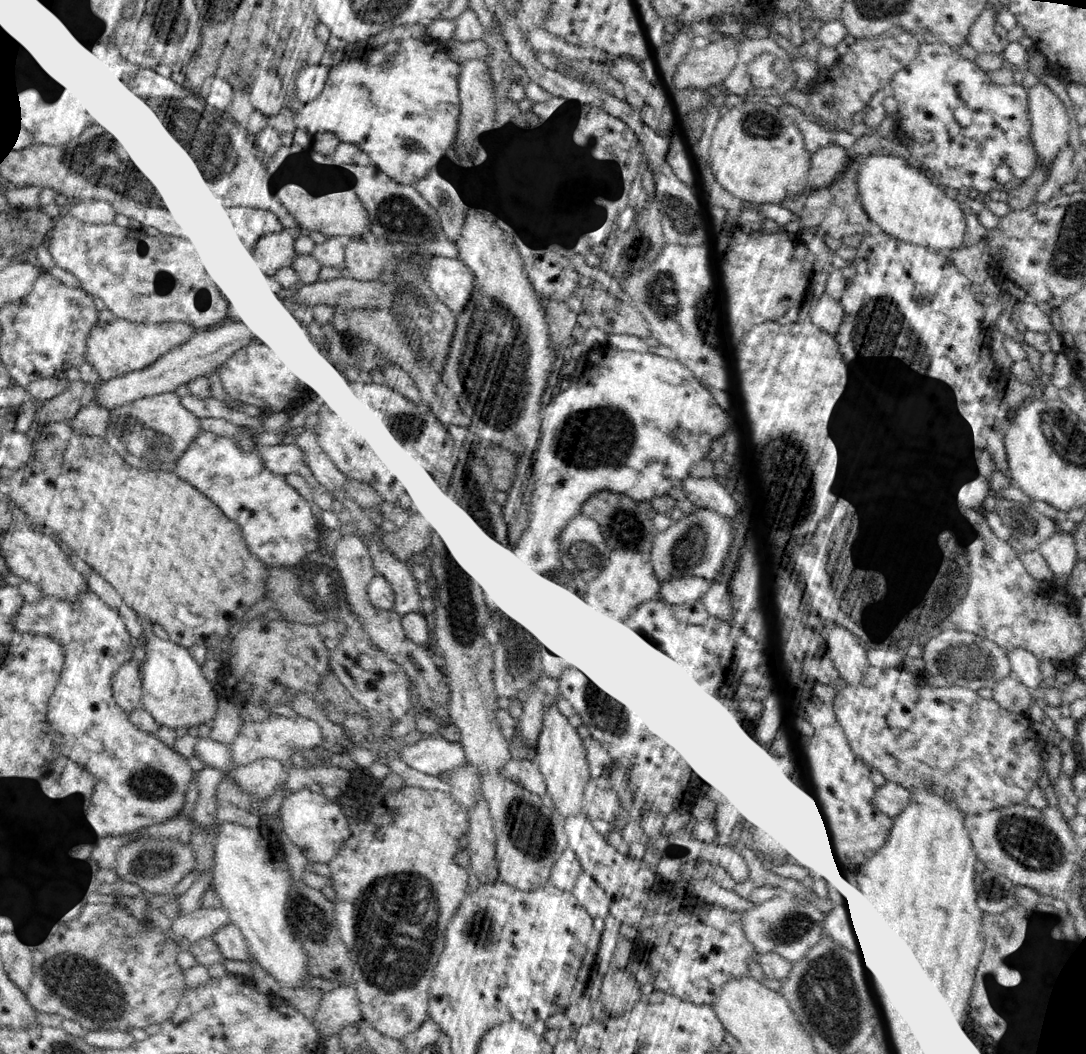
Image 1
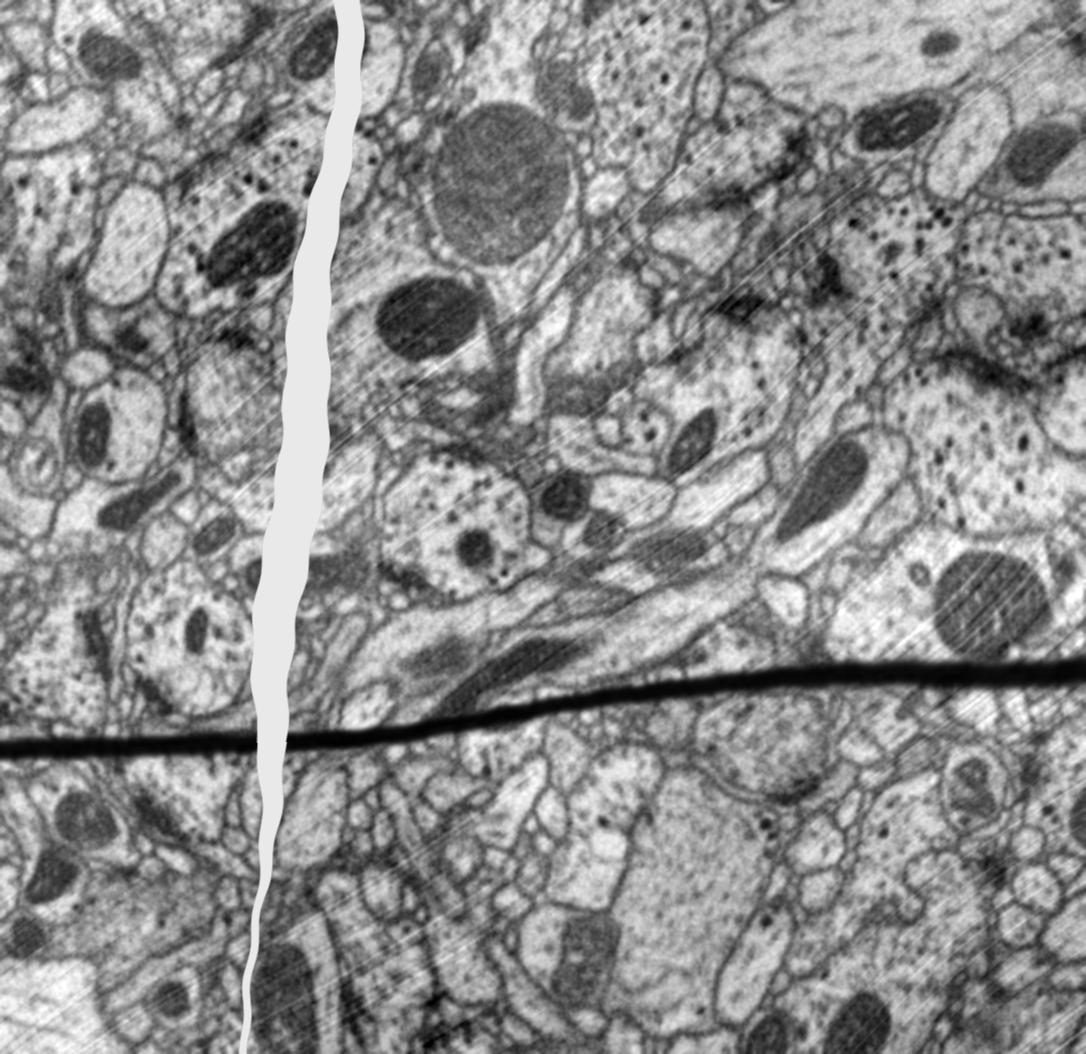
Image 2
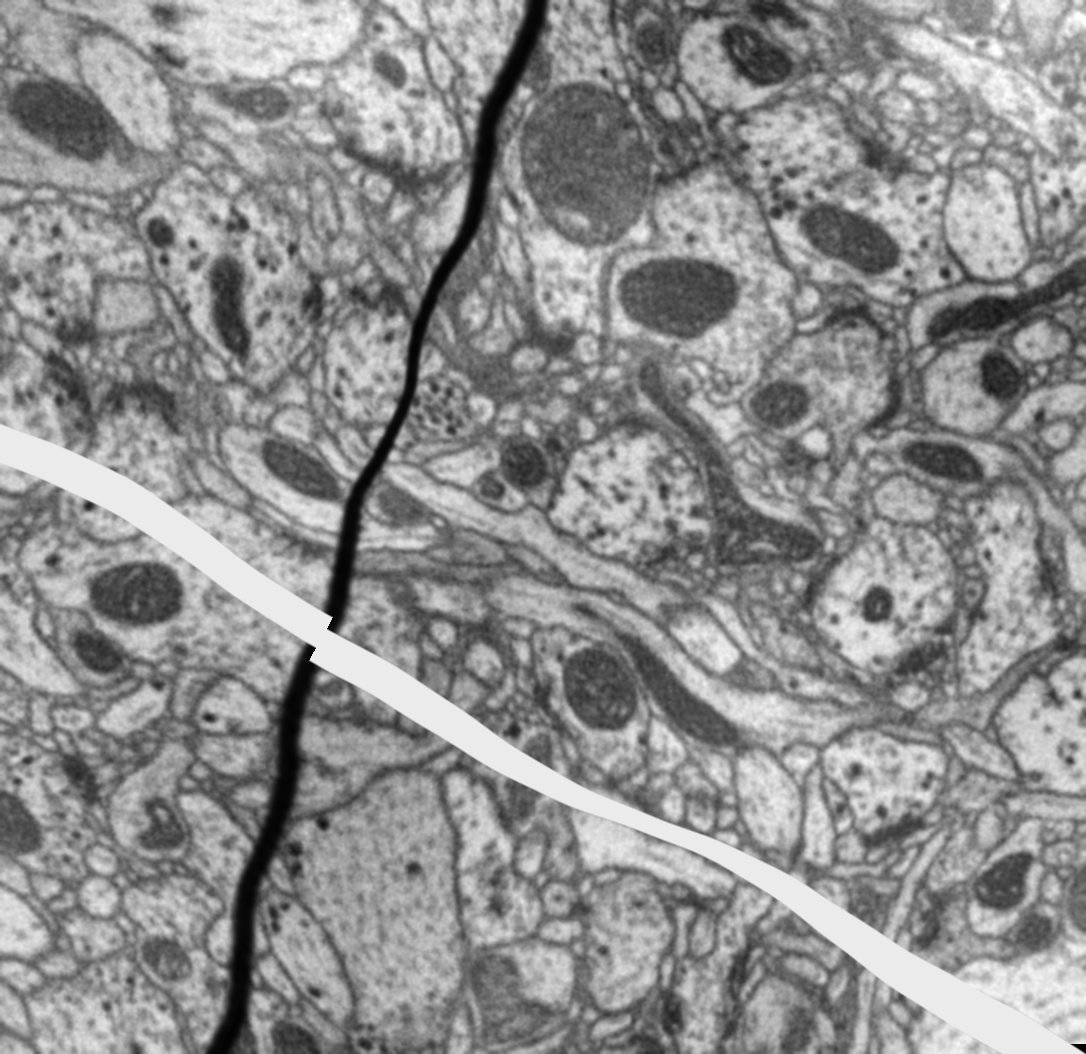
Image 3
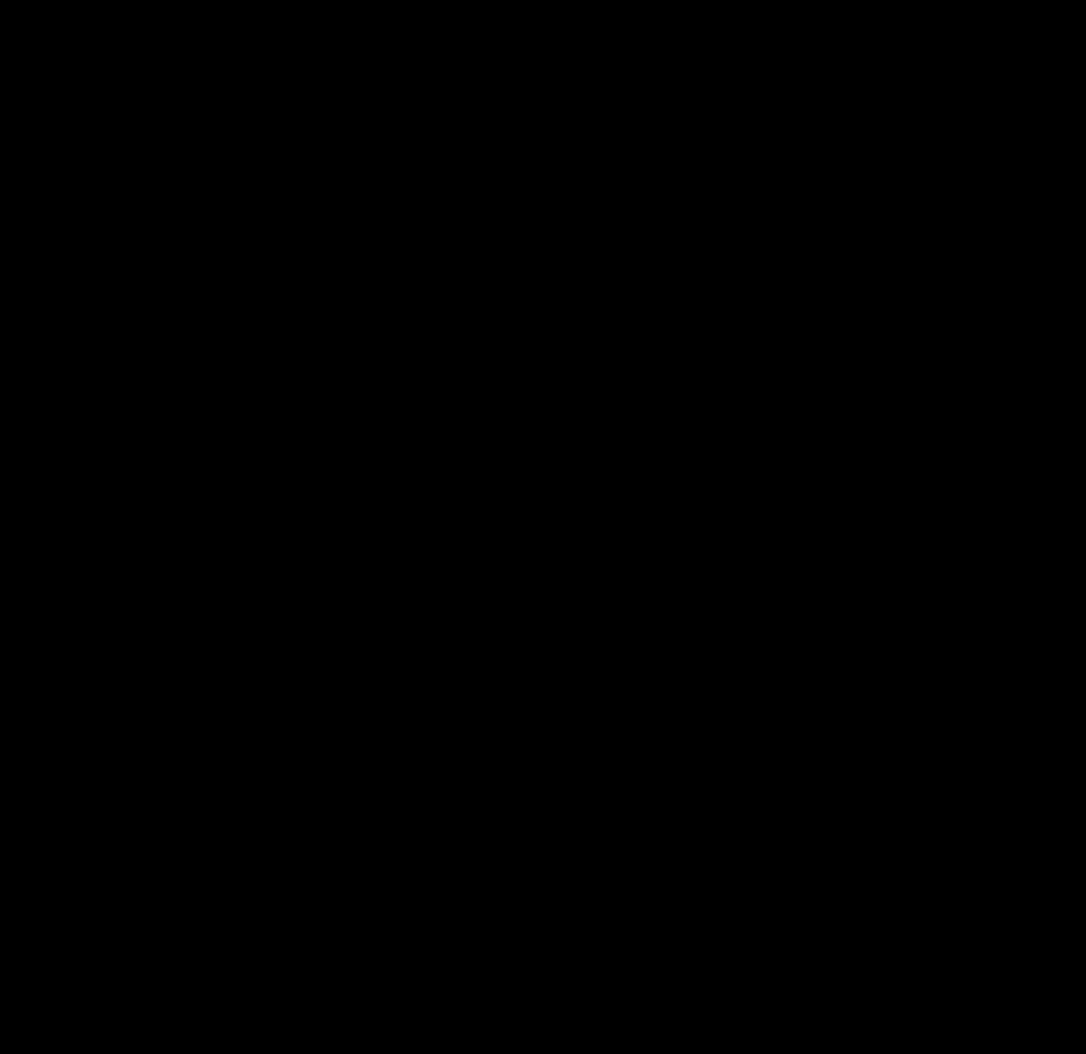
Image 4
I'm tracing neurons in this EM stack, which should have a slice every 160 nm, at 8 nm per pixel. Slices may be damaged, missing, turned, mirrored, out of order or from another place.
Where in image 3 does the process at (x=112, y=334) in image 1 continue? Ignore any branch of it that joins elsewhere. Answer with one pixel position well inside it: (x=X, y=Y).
(x=630, y=934)

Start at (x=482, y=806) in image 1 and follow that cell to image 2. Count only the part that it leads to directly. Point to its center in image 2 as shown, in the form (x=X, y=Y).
(x=905, y=507)

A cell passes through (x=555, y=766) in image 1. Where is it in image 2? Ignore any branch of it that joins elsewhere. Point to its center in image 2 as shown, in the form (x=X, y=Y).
(x=698, y=507)

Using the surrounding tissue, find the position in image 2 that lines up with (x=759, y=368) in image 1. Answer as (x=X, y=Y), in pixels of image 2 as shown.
(x=347, y=373)

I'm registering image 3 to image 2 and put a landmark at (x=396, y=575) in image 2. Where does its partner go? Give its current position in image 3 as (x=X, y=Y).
(x=696, y=544)

